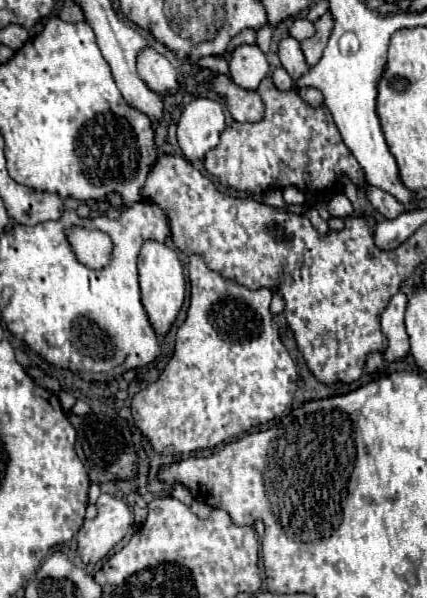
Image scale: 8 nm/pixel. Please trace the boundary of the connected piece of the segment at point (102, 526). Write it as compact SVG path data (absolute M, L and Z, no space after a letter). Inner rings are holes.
M101 494L97 510L99 514L93 520L85 520L77 532L77 554L83 564L95 564L105 558L131 528L133 514L123 500Z

